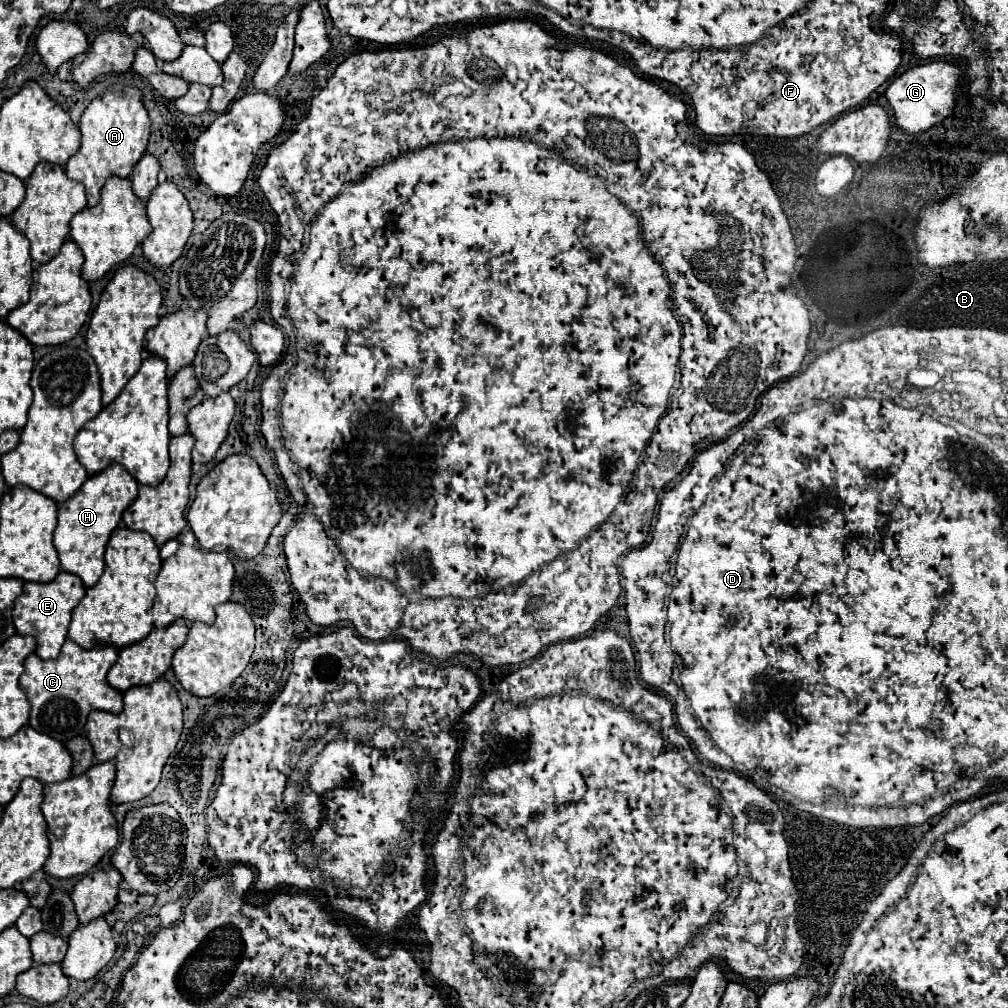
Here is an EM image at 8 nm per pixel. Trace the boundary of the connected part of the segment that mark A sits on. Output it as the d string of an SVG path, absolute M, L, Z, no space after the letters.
M131 90L125 92L123 96L115 96L113 92L107 92L85 108L81 122L81 148L79 152L67 162L65 174L71 180L77 180L85 186L87 192L87 208L93 208L99 204L99 192L107 178L117 176L117 178L129 178L133 166L141 160L147 148L147 140L151 134L151 122L149 114L143 108L141 102L141 92Z

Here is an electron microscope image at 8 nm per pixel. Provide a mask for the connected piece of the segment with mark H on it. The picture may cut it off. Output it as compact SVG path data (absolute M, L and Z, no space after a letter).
M111 464L111 468L91 476L75 496L59 504L53 544L61 560L61 570L79 576L85 588L91 588L103 574L105 546L113 530L119 526L125 508L135 500L137 488L139 484L135 484L135 478L131 478L123 466Z

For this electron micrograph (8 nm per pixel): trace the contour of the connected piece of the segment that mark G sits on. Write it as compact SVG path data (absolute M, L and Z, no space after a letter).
M935 60L923 66L915 66L895 78L887 90L885 98L893 110L895 126L907 134L919 134L941 122L955 108L955 92L961 80L961 70L955 64L947 64L943 60Z

